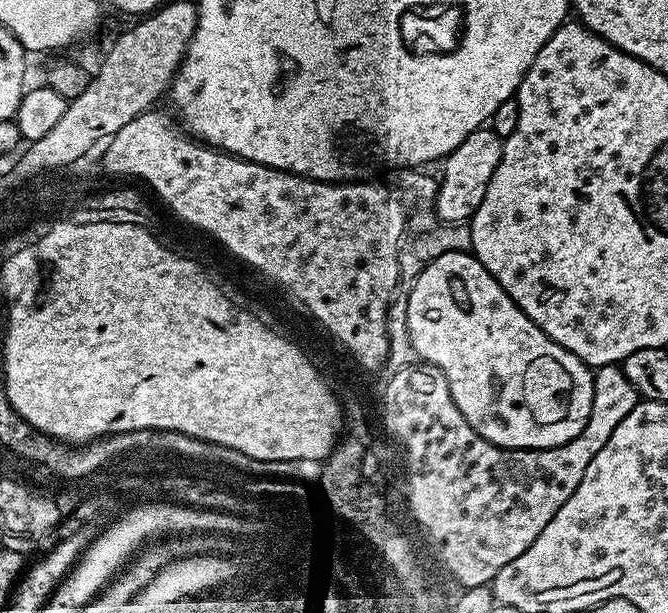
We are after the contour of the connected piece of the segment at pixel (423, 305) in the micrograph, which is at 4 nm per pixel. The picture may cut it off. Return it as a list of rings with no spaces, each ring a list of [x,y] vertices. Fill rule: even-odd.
[[[471,251],[442,254],[441,257],[435,258],[434,261],[430,262],[420,272],[415,273],[414,280],[416,281],[413,282],[412,289],[408,292],[408,298],[406,297],[406,305],[408,310],[409,338],[413,344],[415,355],[423,363],[432,364],[438,370],[442,370],[442,374],[448,383],[450,394],[454,398],[458,410],[462,410],[462,418],[466,418],[466,422],[470,422],[472,429],[483,440],[499,448],[553,448],[554,446],[562,446],[566,442],[578,438],[578,434],[582,434],[582,430],[590,418],[590,410],[594,402],[593,369],[583,364],[574,354],[570,354],[570,350],[558,346],[558,342],[554,342],[549,338],[508,297],[502,285],[489,274],[486,266],[482,266],[482,262],[478,262],[478,258],[472,255]]]

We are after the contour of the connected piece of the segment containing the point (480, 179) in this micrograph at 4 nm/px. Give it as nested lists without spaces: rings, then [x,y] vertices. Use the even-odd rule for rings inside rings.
[[[485,126],[474,130],[442,161],[444,173],[440,176],[440,189],[434,192],[436,215],[446,224],[458,224],[471,221],[473,214],[482,206],[482,198],[486,198],[486,186],[490,186],[490,178],[502,158],[504,141],[501,136]]]

